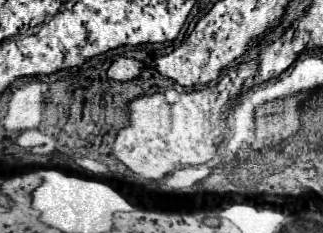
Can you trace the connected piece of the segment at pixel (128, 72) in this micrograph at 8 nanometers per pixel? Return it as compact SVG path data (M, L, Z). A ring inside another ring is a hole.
M118 59L108 67L108 77L114 81L130 81L134 77L138 77L138 73L142 71L142 63L134 61L134 59Z

